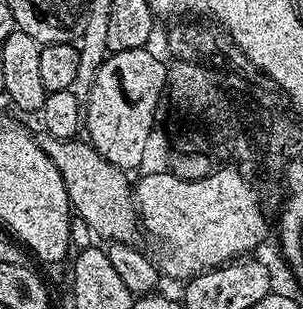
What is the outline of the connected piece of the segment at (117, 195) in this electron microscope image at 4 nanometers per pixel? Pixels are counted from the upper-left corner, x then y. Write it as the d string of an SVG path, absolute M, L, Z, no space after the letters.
M44 135L39 138L39 143L42 151L46 151L49 161L54 163L54 167L58 167L62 179L67 184L68 204L72 206L75 216L84 219L89 224L93 234L99 240L101 237L104 243L135 242L137 240L135 238L136 229L138 233L138 210L136 208L133 182L131 180L128 182L129 174L125 170L116 169L114 163L102 159L102 155L98 155L96 148L87 140L63 141L62 139L54 139Z

